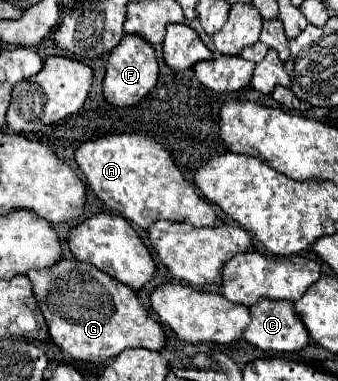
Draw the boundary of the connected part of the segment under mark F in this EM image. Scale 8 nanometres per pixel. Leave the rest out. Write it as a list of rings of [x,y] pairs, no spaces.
[[[124,35],[122,43],[110,53],[110,59],[106,63],[104,99],[114,107],[132,107],[156,85],[156,79],[158,79],[158,61],[154,47],[146,47],[142,39]]]

